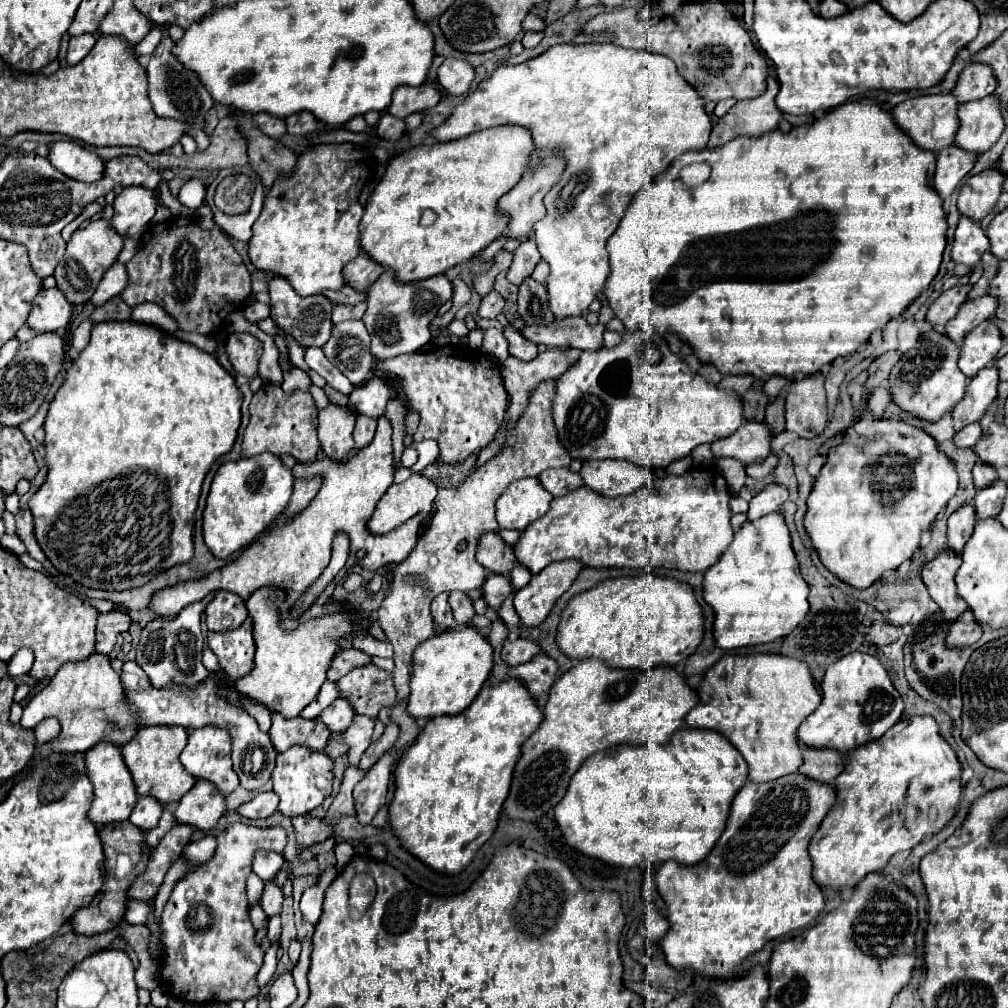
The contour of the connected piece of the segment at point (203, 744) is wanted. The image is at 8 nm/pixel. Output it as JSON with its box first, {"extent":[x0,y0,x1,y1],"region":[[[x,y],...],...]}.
{"extent":[181,727,239,795],"region":[[[217,727],[193,729],[181,753],[181,763],[193,777],[211,781],[223,795],[239,787],[231,765],[231,739]]]}

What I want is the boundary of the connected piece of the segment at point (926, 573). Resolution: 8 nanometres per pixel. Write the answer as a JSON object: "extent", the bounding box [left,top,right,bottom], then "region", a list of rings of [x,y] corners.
{"extent":[923,551,967,621],"region":[[[953,551],[939,553],[933,561],[929,561],[923,571],[923,583],[929,591],[929,597],[939,605],[943,611],[945,621],[955,621],[967,607],[963,599],[957,599],[955,591],[955,573],[961,565],[961,557],[953,555]]]}

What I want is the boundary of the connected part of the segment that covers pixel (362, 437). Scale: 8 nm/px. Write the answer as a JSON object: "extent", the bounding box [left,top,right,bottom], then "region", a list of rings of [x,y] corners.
{"extent":[355,415,377,449],"region":[[[357,415],[357,425],[355,425],[355,447],[363,449],[373,441],[377,421],[375,419],[365,419],[365,415]]]}

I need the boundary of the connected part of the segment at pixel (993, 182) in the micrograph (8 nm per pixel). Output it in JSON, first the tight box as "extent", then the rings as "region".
{"extent":[957,169,1005,221],"region":[[[987,169],[979,175],[965,179],[957,197],[959,213],[973,221],[981,221],[985,215],[991,213],[991,207],[997,203],[1003,181],[1005,175],[997,169]]]}

